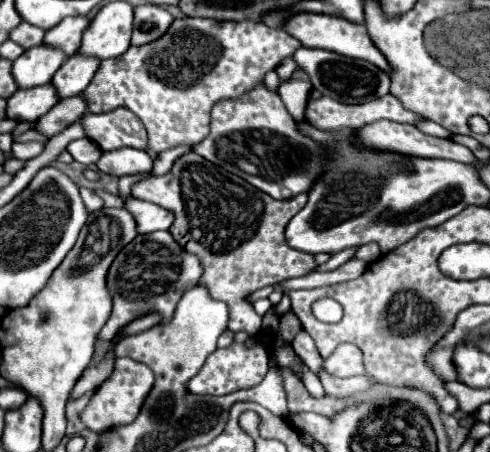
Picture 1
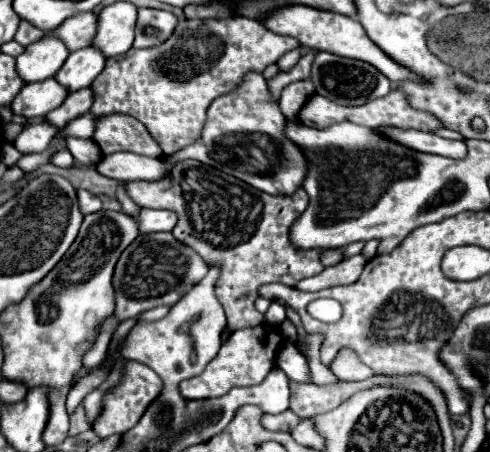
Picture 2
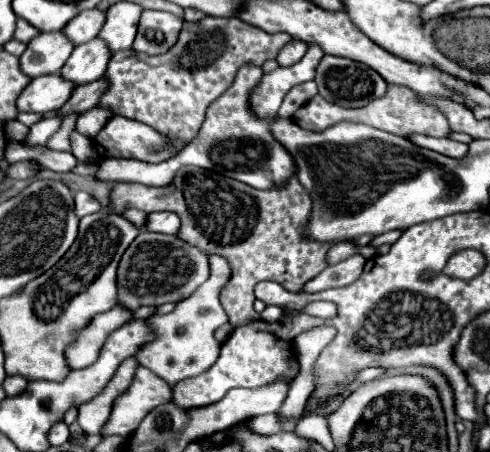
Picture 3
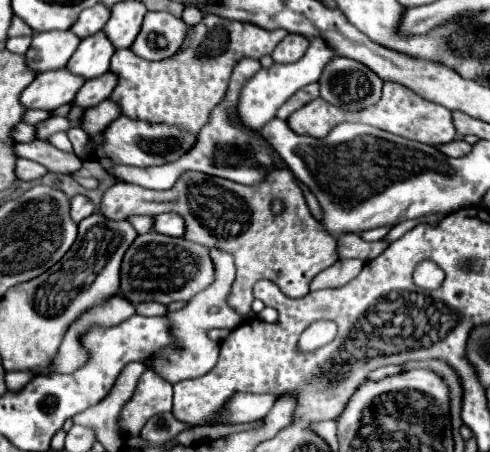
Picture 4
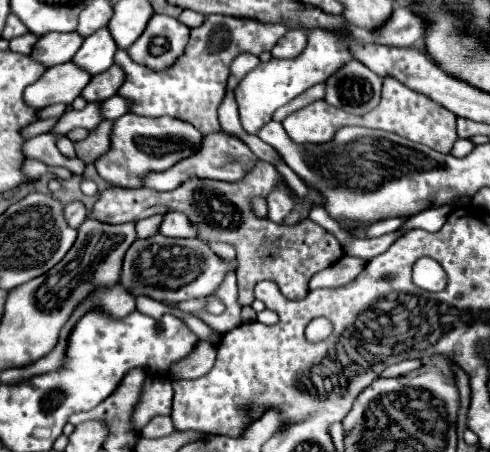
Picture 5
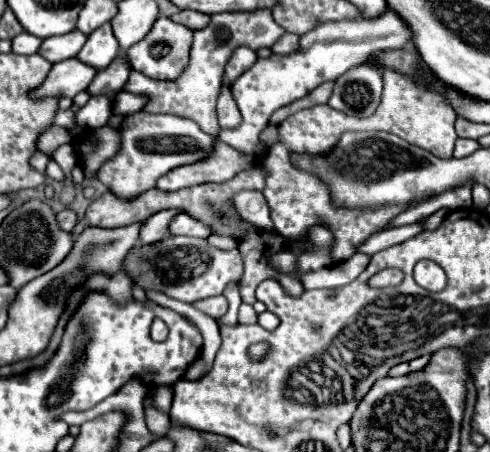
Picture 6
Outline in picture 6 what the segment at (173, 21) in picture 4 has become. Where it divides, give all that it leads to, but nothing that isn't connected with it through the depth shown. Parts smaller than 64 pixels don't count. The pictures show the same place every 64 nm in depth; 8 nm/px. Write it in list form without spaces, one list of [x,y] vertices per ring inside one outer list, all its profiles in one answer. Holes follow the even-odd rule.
[[[160,16],[154,24],[154,28],[150,30],[150,34],[140,40],[138,44],[134,44],[132,48],[126,50],[126,56],[132,62],[132,68],[136,68],[136,72],[144,72],[144,76],[154,78],[154,80],[176,80],[176,76],[180,76],[180,72],[184,72],[184,68],[188,66],[188,56],[190,56],[190,46],[192,46],[192,30],[172,22],[166,16]]]

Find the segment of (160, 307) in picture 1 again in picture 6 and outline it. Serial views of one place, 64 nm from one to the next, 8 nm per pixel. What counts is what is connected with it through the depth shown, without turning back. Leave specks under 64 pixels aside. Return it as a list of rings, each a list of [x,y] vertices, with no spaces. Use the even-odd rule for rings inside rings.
[[[172,236],[168,240],[136,246],[124,260],[126,272],[144,290],[158,290],[182,302],[198,302],[210,296],[218,296],[230,282],[238,282],[242,276],[244,260],[236,250],[220,250],[208,244],[208,240],[192,236]]]

